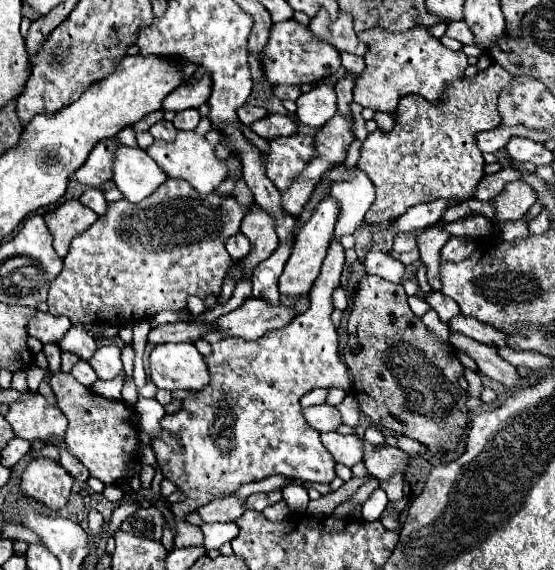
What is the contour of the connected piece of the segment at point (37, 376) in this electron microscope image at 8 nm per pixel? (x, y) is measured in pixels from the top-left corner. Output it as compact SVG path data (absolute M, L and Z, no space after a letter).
M36 367L27 370L27 384L32 392L37 392L40 382L43 380L46 371Z

